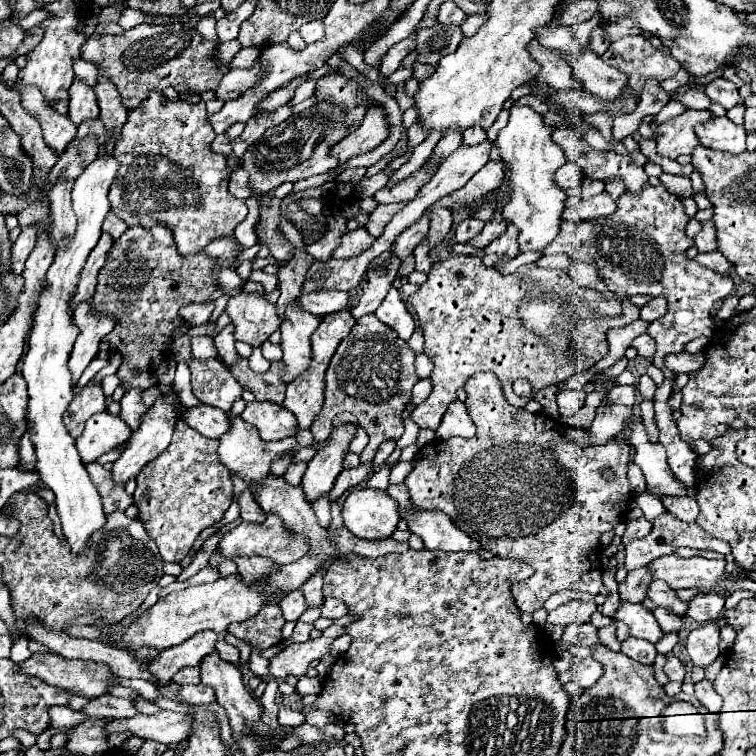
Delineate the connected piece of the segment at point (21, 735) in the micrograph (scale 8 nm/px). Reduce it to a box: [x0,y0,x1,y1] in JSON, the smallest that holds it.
[13,728,37,748]

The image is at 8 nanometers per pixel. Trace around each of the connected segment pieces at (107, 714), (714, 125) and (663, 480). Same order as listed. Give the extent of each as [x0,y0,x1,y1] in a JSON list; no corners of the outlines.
[[83,694,137,718],[695,116,745,154],[627,418,687,500]]

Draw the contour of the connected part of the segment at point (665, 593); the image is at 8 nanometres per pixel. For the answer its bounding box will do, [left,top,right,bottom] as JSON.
[647,580,689,618]

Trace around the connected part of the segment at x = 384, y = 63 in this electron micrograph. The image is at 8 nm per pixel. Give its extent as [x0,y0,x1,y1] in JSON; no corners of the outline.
[379,32,415,76]

